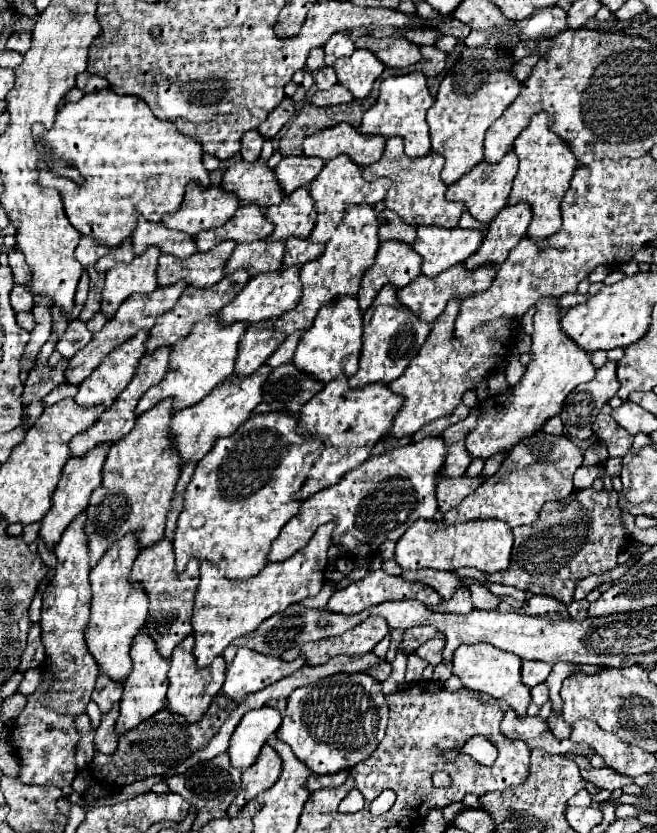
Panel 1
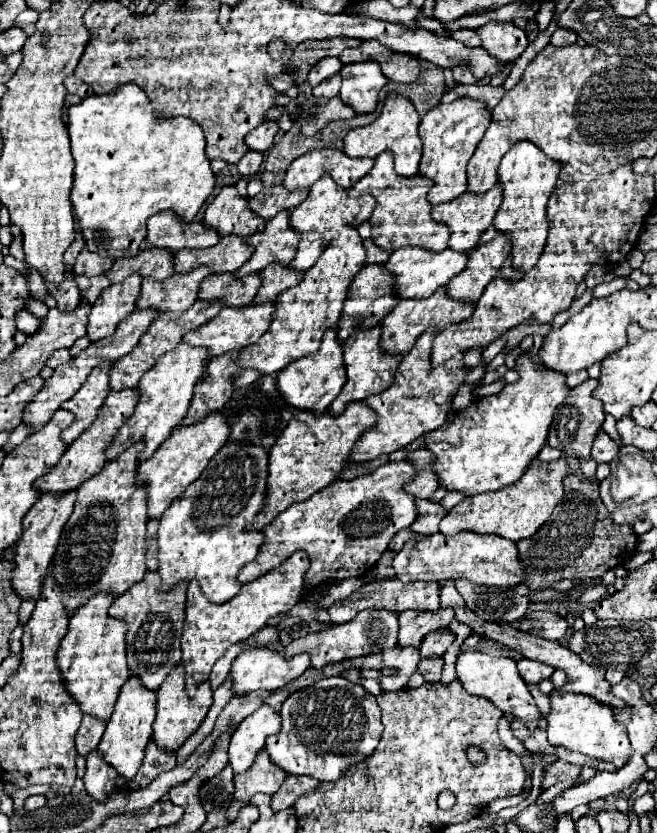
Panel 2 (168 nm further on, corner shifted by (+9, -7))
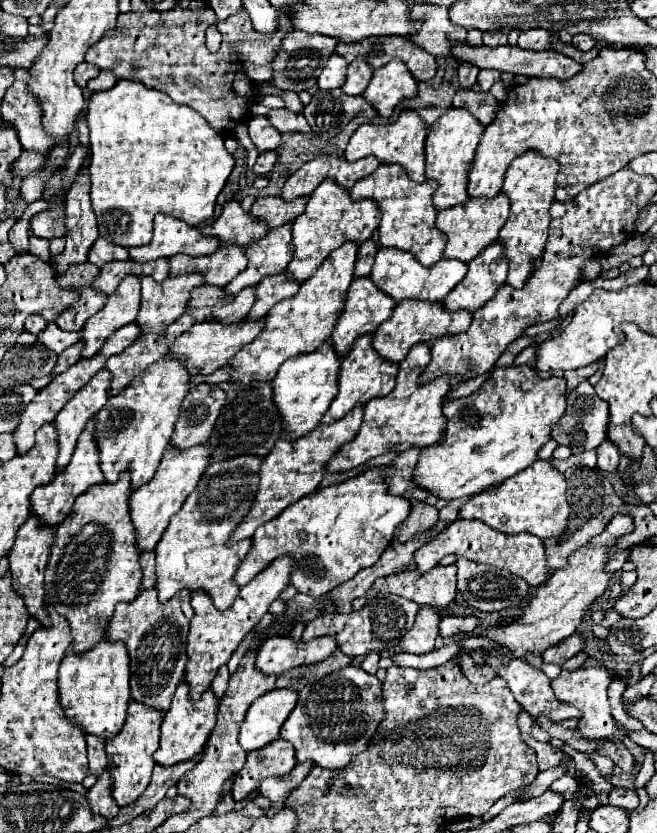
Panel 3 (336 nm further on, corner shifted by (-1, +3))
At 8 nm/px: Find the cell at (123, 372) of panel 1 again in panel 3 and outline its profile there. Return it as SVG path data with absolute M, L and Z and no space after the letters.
M102 368L84 388L76 392L76 396L60 410L56 416L56 430L58 430L58 446L60 456L56 462L56 470L62 470L76 448L78 436L84 430L84 424L90 416L96 414L106 402L108 402L108 388L112 382L112 374L108 374L108 368Z

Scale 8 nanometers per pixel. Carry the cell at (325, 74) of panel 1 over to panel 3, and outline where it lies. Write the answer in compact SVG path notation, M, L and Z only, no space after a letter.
M356 58L348 64L348 78L340 88L344 94L362 94L372 76L372 66L364 58Z

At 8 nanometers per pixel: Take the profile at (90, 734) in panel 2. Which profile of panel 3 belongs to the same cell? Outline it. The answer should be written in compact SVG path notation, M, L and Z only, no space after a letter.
M86 734L86 742L88 742L90 772L98 776L104 770L104 766L108 766L108 758L104 752L104 738L96 738L94 734Z

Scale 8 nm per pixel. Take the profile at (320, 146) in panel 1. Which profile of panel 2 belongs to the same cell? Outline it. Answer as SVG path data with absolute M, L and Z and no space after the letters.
M314 150L290 164L284 178L284 188L290 192L298 188L310 188L328 172L334 182L346 190L354 182L364 178L372 170L372 164L374 160L370 158L350 158L340 150Z

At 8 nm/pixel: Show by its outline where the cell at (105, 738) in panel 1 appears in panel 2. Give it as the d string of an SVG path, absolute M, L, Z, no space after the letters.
M92 752L86 758L86 776L84 776L84 786L86 792L98 800L98 802L106 802L106 798L118 790L116 786L116 770L110 768L100 756L98 752Z

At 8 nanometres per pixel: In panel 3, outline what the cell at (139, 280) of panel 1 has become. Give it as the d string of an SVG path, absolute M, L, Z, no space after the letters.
M126 276L114 294L108 296L108 302L84 324L82 338L86 342L82 358L94 356L104 340L124 324L136 320L140 308L140 276Z

